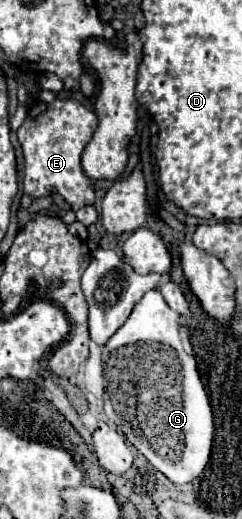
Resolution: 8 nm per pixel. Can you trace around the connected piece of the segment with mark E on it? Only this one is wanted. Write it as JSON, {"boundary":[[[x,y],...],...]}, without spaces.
{"boundary":[[[55,99],[53,103],[37,103],[35,107],[31,107],[27,119],[17,129],[17,137],[25,157],[23,193],[33,199],[59,193],[73,207],[73,211],[93,205],[95,191],[91,179],[83,173],[81,153],[91,141],[95,127],[95,113],[75,99]]]}

